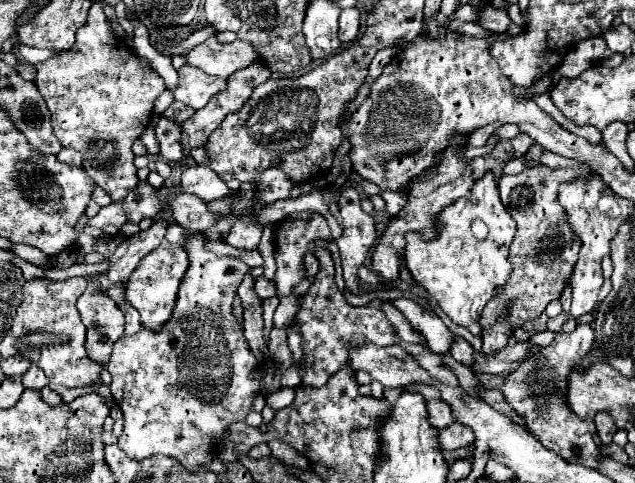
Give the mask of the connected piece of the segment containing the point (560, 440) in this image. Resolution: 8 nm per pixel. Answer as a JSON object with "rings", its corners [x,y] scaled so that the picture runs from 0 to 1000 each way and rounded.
{"rings":[[[929,669],[910,673],[898,694],[879,689],[872,710],[863,718],[841,718],[828,752],[813,756],[794,789],[791,814],[797,830],[828,863],[835,888],[860,892],[860,930],[885,942],[891,954],[904,954],[923,967],[939,967],[942,925],[932,909],[935,901],[935,872],[932,867],[910,867],[891,839],[891,781],[898,764],[913,760],[917,743],[929,731],[935,710],[935,685]]]}

